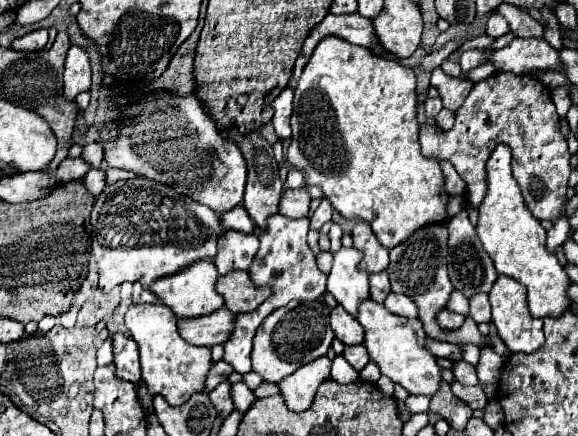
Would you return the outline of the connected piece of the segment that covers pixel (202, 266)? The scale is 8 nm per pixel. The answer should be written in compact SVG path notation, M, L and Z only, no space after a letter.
M209 260L193 262L189 270L183 270L183 274L169 274L169 278L159 278L157 282L151 282L149 290L157 294L157 298L169 306L179 318L195 318L203 314L211 314L223 306L223 298L215 292L215 280L219 278L217 268Z

